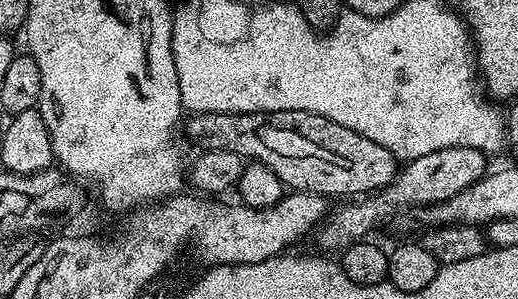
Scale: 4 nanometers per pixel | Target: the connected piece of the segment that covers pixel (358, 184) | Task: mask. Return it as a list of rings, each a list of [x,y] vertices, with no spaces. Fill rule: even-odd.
[[[309,111],[272,113],[196,113],[188,116],[187,133],[204,150],[233,151],[269,167],[291,191],[333,195],[371,195],[384,189],[401,165],[381,143]]]

